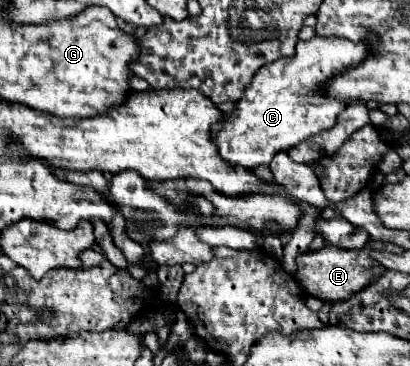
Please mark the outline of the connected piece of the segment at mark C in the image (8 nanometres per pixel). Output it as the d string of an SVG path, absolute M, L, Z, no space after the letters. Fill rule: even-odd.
M316 35L310 41L298 41L292 57L262 65L238 101L236 111L226 115L222 125L214 125L214 141L222 159L246 169L270 165L278 151L288 151L300 141L332 129L346 103L328 97L324 85L336 75L360 65L368 53L366 41L354 43L344 37Z

